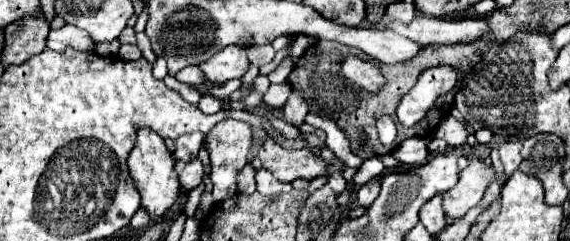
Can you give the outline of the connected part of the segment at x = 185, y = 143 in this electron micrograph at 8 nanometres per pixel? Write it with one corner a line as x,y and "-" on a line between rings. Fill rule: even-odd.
189,133
189,135
181,135
175,139
175,151
173,151
173,159
179,161
189,161
193,157
197,157
201,145
203,145
203,137
201,133

